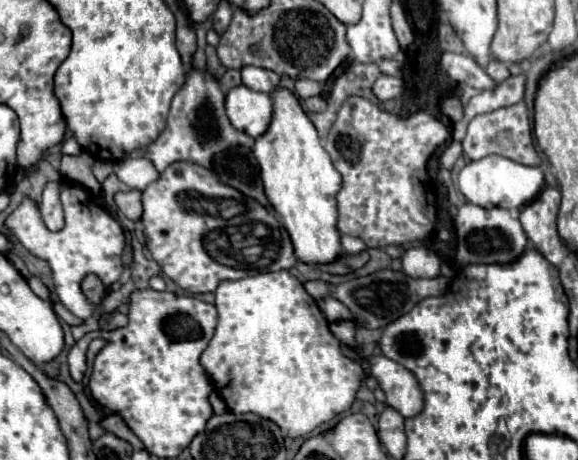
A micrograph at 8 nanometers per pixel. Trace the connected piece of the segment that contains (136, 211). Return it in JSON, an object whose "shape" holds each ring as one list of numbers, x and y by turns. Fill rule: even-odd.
{"shape":[[129,191,129,193,117,193,117,207,125,217,139,221,143,209,141,209,141,193,139,191]]}

